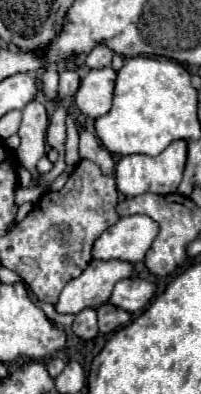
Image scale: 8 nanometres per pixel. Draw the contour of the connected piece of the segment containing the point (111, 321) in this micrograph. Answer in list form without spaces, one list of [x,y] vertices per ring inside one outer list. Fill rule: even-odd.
[[[106,302],[98,308],[98,326],[100,326],[100,332],[104,332],[104,334],[110,334],[110,332],[126,326],[130,320],[132,320],[130,312],[116,308],[110,302]]]

